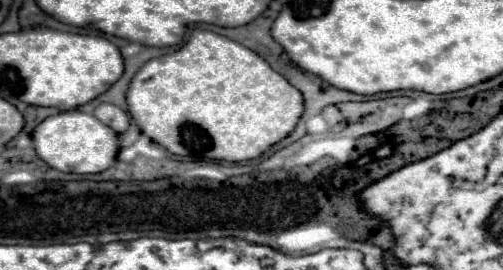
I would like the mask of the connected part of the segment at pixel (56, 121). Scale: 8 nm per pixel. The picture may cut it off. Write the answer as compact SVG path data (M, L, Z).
M65 111L43 119L35 127L31 139L37 155L49 167L65 173L101 173L113 165L119 151L117 133L91 113L83 111Z

